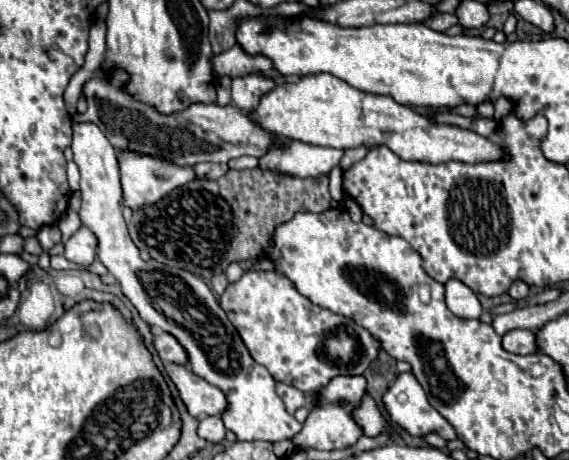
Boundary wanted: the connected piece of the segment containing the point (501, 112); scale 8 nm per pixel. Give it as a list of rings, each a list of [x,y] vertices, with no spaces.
[[[500,97],[495,102],[494,119],[498,123],[497,130],[500,130],[500,122],[508,116],[512,110],[512,103],[506,97]]]

